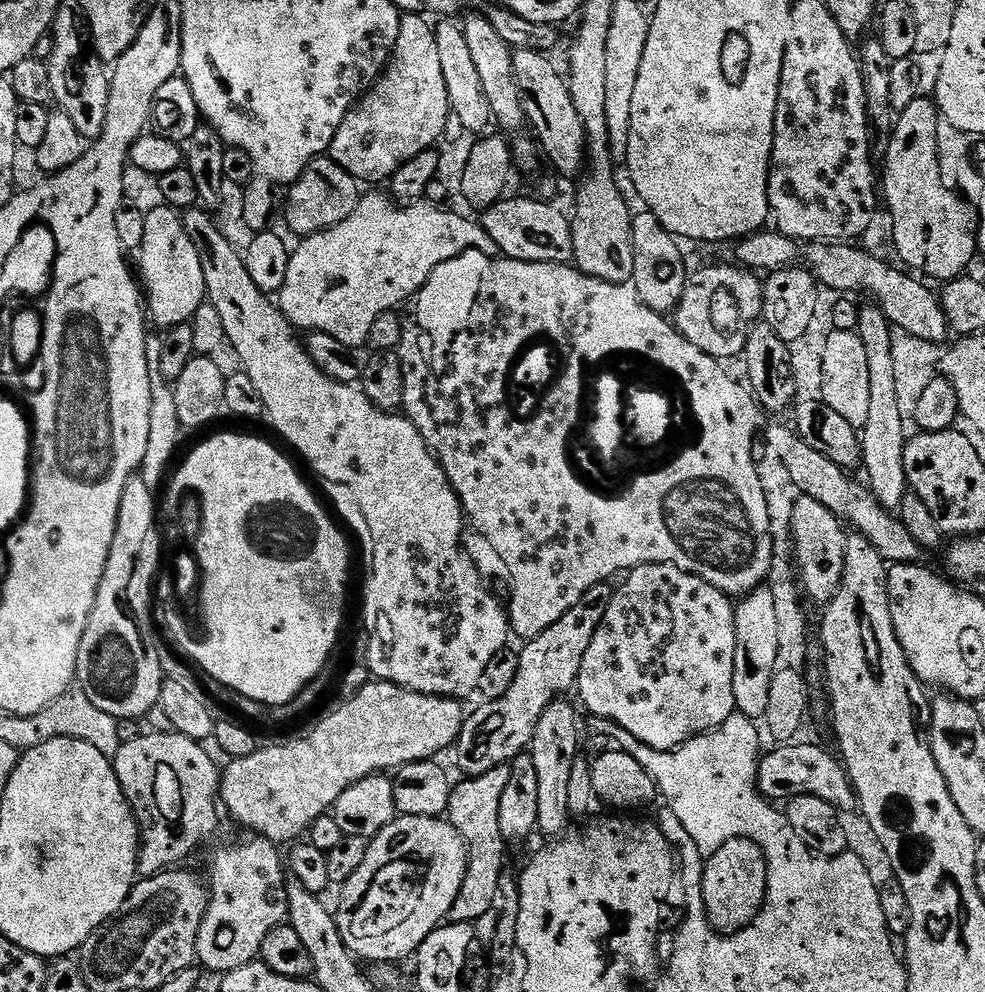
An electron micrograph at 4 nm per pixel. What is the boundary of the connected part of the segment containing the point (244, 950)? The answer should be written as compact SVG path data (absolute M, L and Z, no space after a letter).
M248 838L244 844L244 848L237 848L237 846L230 846L227 852L224 852L224 904L214 904L208 901L207 913L204 916L204 921L200 927L200 933L196 939L196 960L199 963L204 963L206 967L212 972L217 974L223 974L226 972L233 972L238 970L238 966L246 966L253 963L260 955L260 947L262 942L266 942L266 934L270 934L270 930L281 927L285 923L286 917L289 915L288 902L290 899L290 893L284 889L284 872L286 876L286 864L282 859L281 849L277 845L273 844L271 840L265 840L263 838Z

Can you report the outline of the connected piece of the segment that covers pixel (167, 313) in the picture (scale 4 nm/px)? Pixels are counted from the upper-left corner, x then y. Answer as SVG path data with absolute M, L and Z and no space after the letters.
M145 215L146 230L142 238L142 246L138 249L140 256L140 272L138 268L138 276L142 281L143 291L146 293L146 312L154 323L160 327L160 330L167 330L186 324L198 309L206 303L206 289L204 286L204 275L202 274L202 266L195 255L188 256L168 256L168 220L164 216Z

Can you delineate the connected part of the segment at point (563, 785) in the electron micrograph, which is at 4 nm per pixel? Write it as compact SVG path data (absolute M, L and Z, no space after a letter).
M557 698L546 706L545 712L538 718L530 745L534 770L538 770L538 828L541 833L544 831L552 836L548 838L559 837L565 831L564 816L569 815L570 770L581 751L580 728L576 725L577 705L566 699Z

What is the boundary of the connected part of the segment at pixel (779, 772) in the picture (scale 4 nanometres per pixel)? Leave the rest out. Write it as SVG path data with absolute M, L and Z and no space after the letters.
M798 743L776 746L769 756L768 753L761 755L760 769L756 772L760 795L769 802L786 802L800 796L822 798L842 814L855 813L858 801L843 763L834 754L833 757L814 744Z

